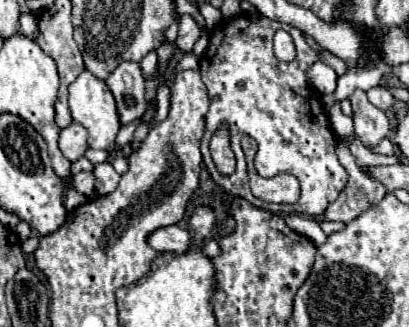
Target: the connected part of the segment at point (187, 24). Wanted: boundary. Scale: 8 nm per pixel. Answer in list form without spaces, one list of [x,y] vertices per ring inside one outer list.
[[[182,16],[180,18],[180,30],[178,30],[178,38],[176,38],[176,46],[182,52],[190,52],[194,42],[200,38],[202,30],[198,28],[196,20],[192,16]]]

